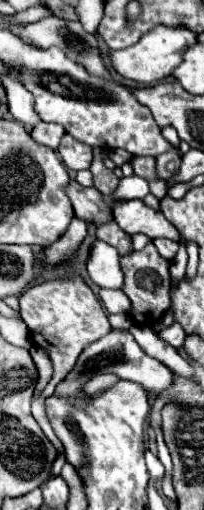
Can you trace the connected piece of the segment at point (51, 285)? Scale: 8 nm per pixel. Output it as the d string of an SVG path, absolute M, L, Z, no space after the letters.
M66 276L66 278L56 278L56 280L48 280L42 282L38 286L32 286L26 290L26 294L20 296L20 316L26 322L28 330L30 330L30 338L34 340L34 344L38 348L44 348L48 352L48 358L52 360L54 366L54 374L52 380L48 382L48 386L32 400L32 414L36 418L36 422L40 424L40 428L44 430L44 434L50 438L50 442L56 446L56 450L60 454L64 454L62 442L56 438L46 412L44 412L44 400L50 398L56 390L56 384L74 368L78 356L82 354L82 350L90 344L102 338L102 334L110 332L110 322L108 316L100 304L100 300L94 296L94 292L84 284L82 278L78 276Z

